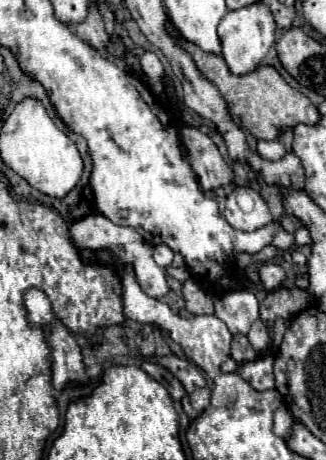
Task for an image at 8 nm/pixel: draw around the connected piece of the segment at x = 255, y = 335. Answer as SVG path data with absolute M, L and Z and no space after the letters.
M257 319L257 321L251 325L251 329L249 329L249 333L247 333L247 339L249 339L249 343L253 345L253 349L255 349L257 353L265 349L265 345L267 345L267 327L265 327L265 323L263 323L261 319Z

